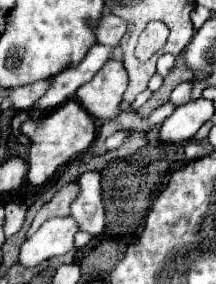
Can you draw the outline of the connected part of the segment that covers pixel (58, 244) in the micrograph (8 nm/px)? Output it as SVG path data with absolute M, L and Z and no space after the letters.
M50 218L34 232L20 250L22 266L38 266L48 258L58 258L74 248L74 236L80 230L74 218Z

